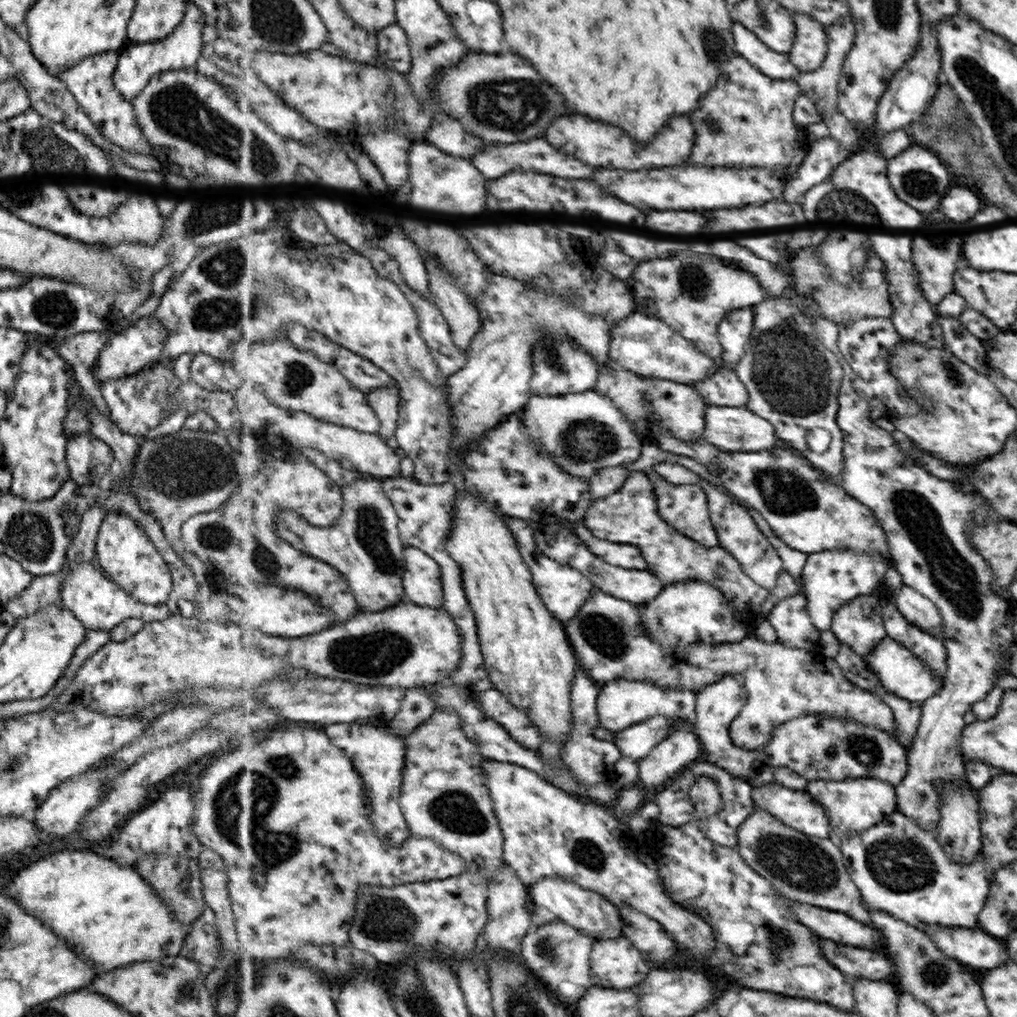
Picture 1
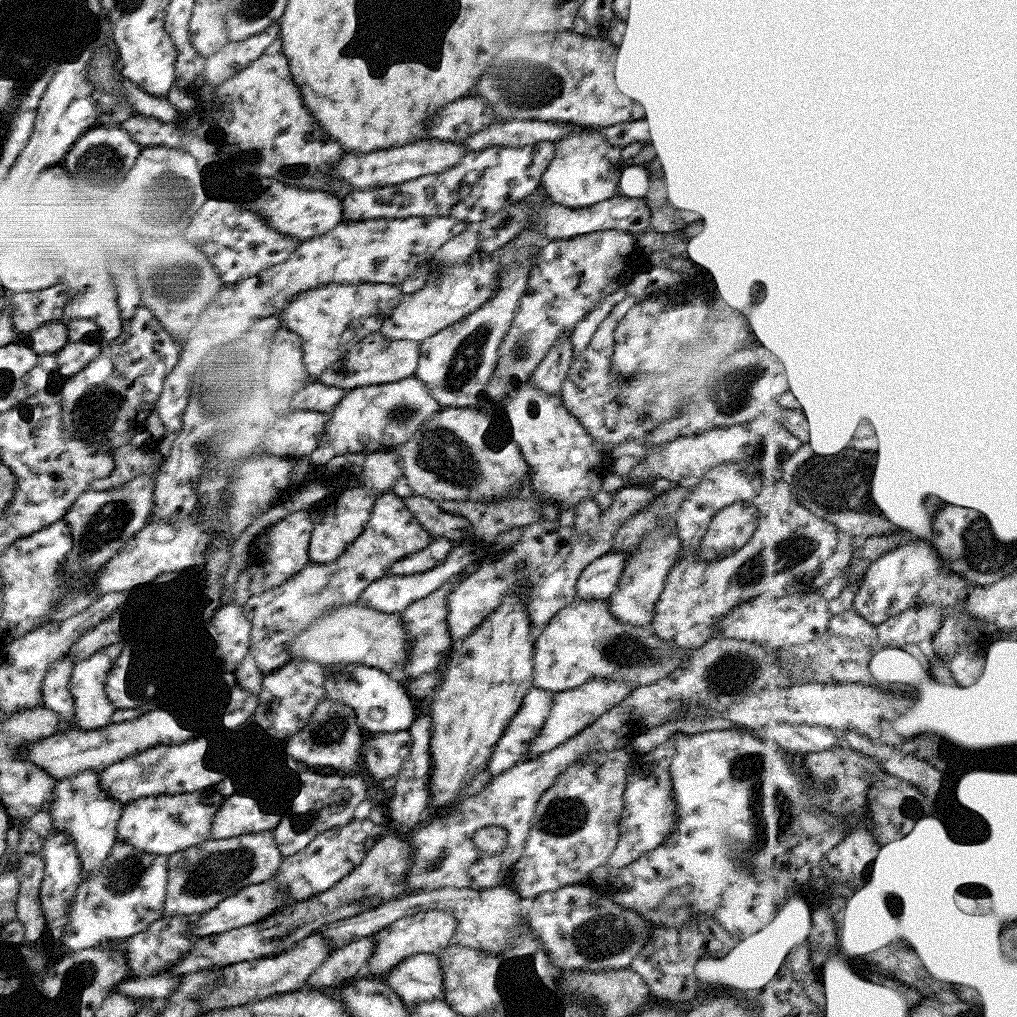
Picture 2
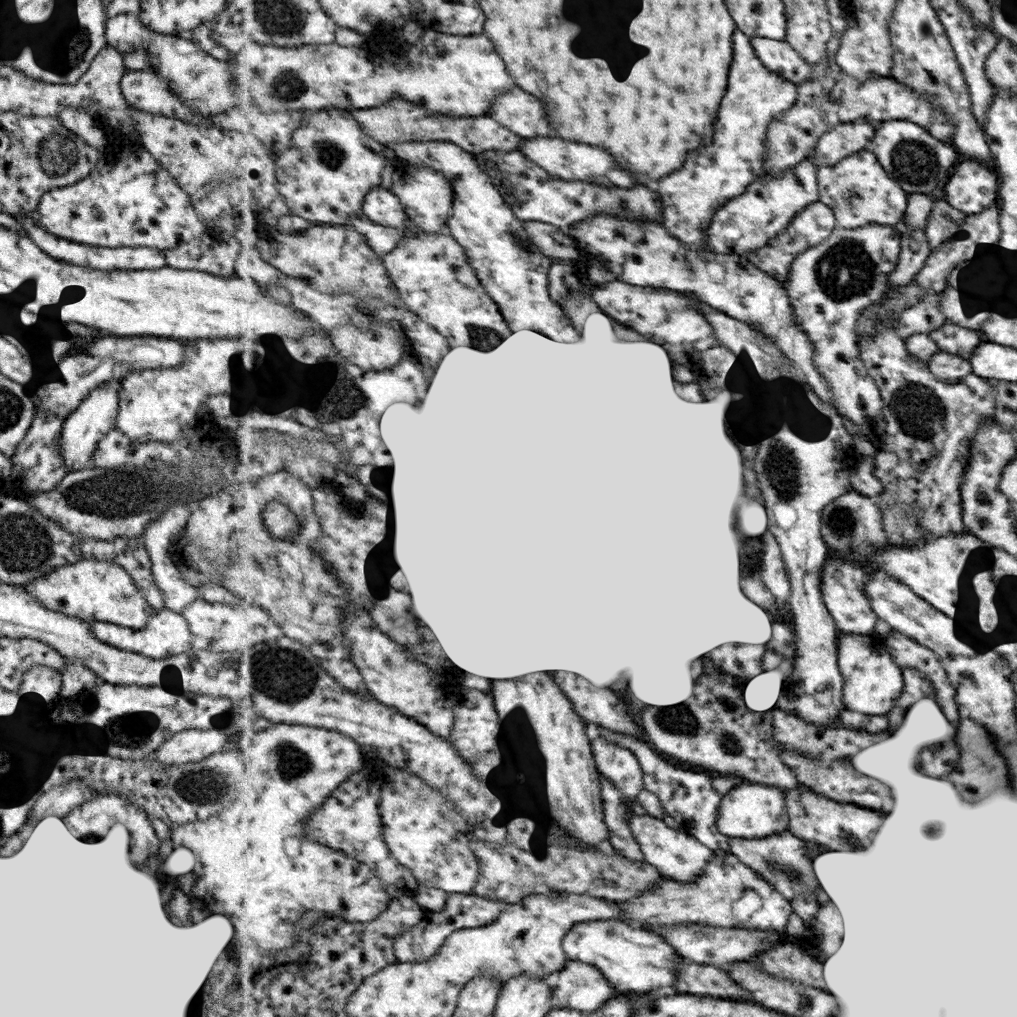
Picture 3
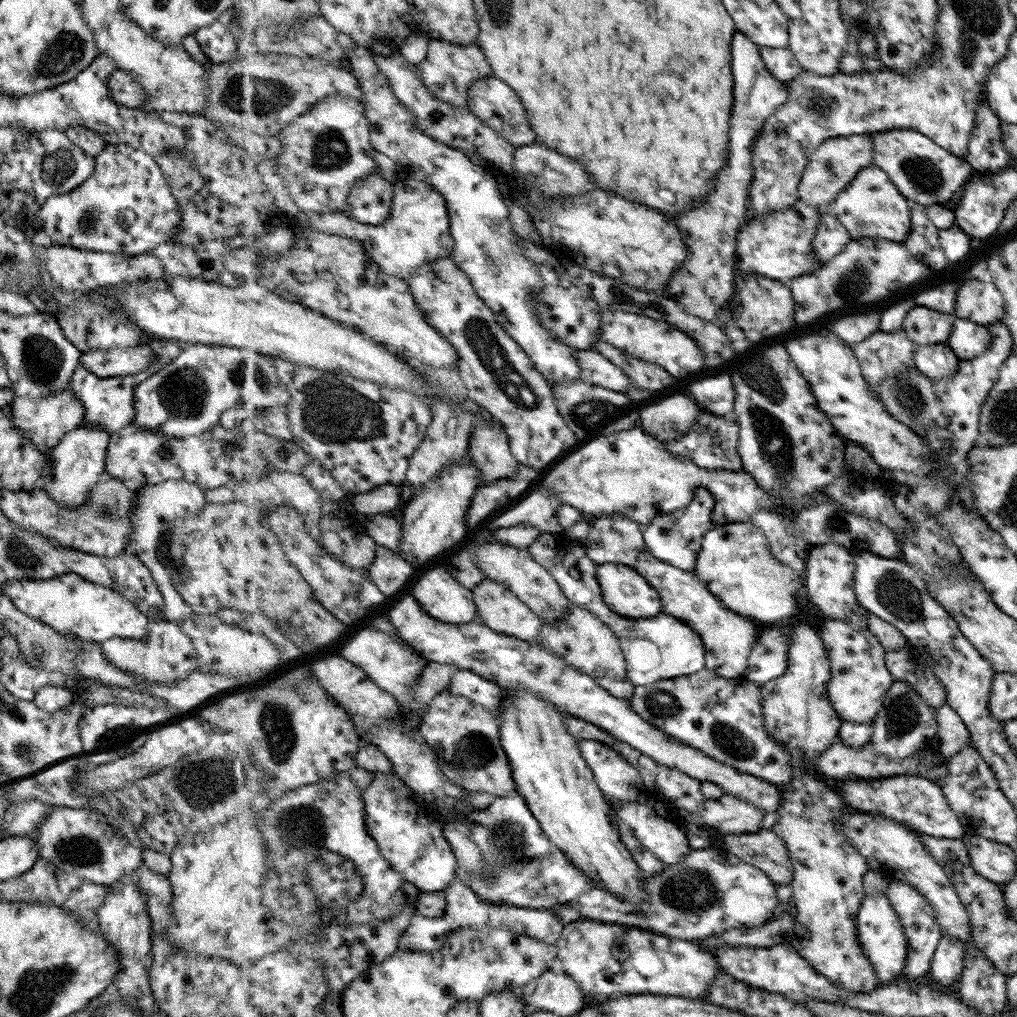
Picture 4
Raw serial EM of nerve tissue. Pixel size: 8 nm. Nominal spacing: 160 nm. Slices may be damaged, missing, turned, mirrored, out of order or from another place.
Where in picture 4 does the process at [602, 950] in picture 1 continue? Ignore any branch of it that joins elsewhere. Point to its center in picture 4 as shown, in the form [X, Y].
[557, 992]

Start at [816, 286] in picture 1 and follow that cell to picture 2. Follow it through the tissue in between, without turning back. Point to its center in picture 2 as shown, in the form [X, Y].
[92, 294]

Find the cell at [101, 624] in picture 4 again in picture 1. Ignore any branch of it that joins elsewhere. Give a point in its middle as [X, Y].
[122, 552]

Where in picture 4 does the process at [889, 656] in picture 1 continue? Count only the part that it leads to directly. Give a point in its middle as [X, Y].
[862, 683]

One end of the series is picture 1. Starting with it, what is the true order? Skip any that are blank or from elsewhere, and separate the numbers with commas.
1, 2, 3, 4

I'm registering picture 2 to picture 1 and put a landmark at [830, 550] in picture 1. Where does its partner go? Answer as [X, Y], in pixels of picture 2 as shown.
[186, 559]

